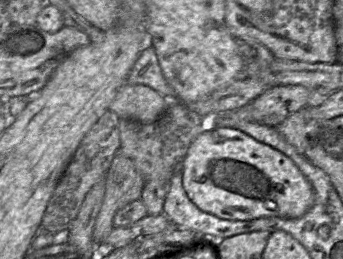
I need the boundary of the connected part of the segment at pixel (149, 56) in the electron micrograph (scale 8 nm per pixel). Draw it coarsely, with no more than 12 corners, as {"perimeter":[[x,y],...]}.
{"perimeter":[[152,47],[136,60],[128,78],[170,100],[166,81]]}

